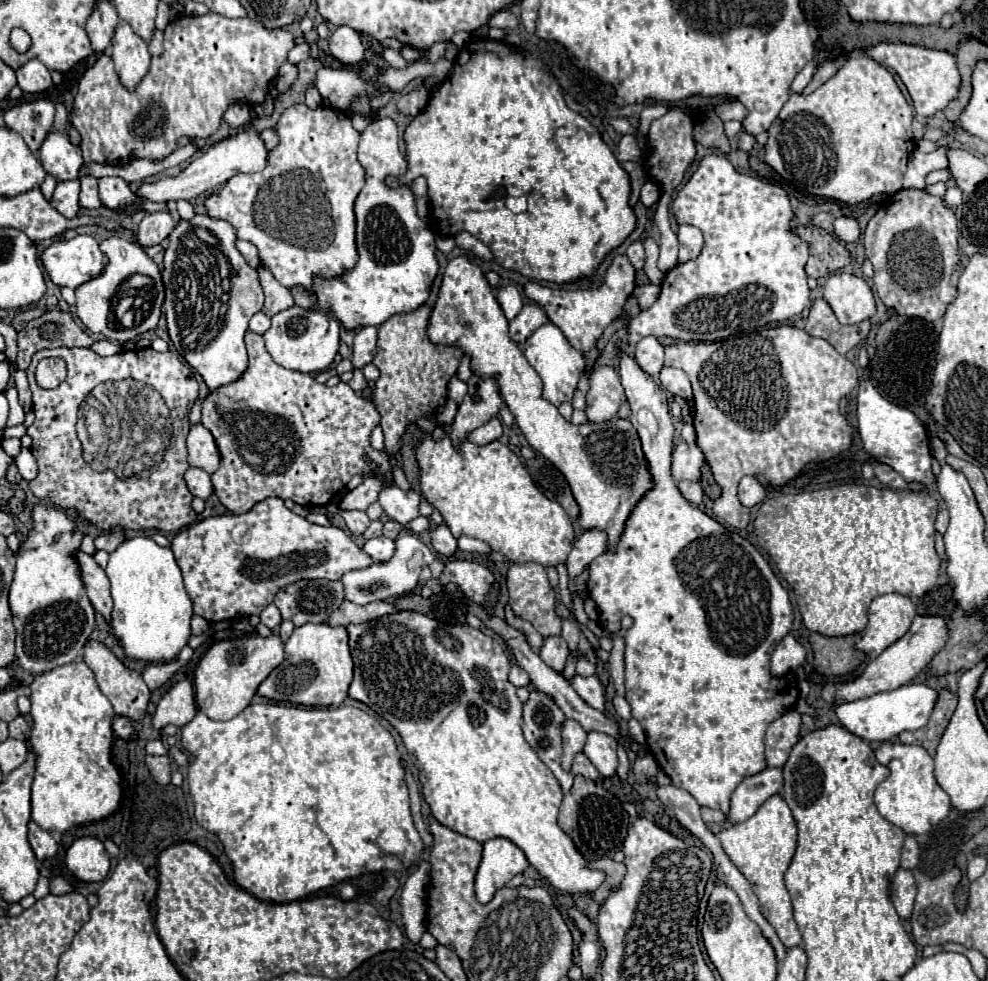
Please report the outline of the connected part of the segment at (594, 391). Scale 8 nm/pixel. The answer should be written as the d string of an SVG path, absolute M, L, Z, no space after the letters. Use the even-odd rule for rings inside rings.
M600 366L590 374L590 390L586 394L586 416L590 422L612 420L626 402L620 376L612 366Z

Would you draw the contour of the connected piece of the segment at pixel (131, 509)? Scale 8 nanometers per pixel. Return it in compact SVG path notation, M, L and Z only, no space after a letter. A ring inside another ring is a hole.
M52 348L52 350L40 350L32 356L32 364L26 370L28 382L32 386L32 400L34 400L34 414L36 420L28 428L28 436L32 436L32 454L38 460L38 476L30 482L30 490L40 500L50 500L52 504L60 508L76 508L86 520L96 524L102 530L160 530L160 532L178 532L190 524L196 522L198 514L192 510L192 494L186 488L184 472L188 468L186 462L186 436L188 436L188 412L194 404L194 398L198 398L198 382L186 362L180 362L180 358L174 352L156 352L152 348L144 350L130 350L120 352L114 356L98 356L90 348ZM60 356L68 364L68 376L66 380L54 388L44 390L36 384L34 370L36 364L44 358ZM134 378L142 380L144 384L150 384L160 392L160 396L166 400L166 406L170 408L172 416L172 442L166 450L166 460L158 464L158 468L150 468L150 472L142 472L142 476L130 476L122 480L120 476L114 476L114 472L94 472L82 458L82 448L78 448L80 440L76 438L76 420L78 420L78 408L82 404L82 396L94 388L94 384L100 384L102 380L124 380Z

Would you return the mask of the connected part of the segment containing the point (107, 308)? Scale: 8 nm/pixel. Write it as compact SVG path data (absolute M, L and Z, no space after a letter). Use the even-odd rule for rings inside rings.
M110 236L100 244L100 250L106 254L108 262L100 276L84 282L76 288L76 308L78 318L82 324L94 332L102 334L108 340L118 340L124 344L126 340L144 334L152 328L156 328L162 304L164 304L164 284L162 284L162 270L158 264L144 252L144 248L138 242ZM130 280L136 280L130 284ZM138 300L138 308L134 308L134 302ZM132 308L134 312L134 324L130 328L122 326L122 316Z

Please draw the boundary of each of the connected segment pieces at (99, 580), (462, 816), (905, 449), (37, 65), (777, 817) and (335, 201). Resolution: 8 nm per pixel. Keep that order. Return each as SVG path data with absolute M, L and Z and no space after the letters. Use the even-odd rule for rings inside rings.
M78 552L78 564L82 570L82 580L88 592L88 598L96 612L104 616L106 622L112 622L112 596L110 596L110 582L106 572L94 562L92 556Z
M398 612L398 614L390 614L390 616L382 616L378 620L370 620L366 624L350 624L348 626L348 634L350 634L350 650L352 650L352 658L354 658L354 682L350 684L348 696L354 700L364 702L366 706L370 706L376 714L380 714L382 718L386 718L402 736L406 750L414 756L414 764L420 772L420 784L422 784L422 796L430 806L432 818L438 820L442 826L474 838L478 842L486 842L490 838L502 836L512 840L528 858L528 862L550 880L552 886L564 890L564 892L592 892L594 888L598 888L604 880L604 872L596 872L596 870L588 870L586 862L582 860L582 854L574 848L574 844L570 844L570 838L558 828L556 824L556 816L558 816L558 806L562 802L562 788L558 786L558 782L554 780L552 772L546 768L546 764L534 754L534 750L528 746L528 742L524 740L522 734L522 702L516 696L516 688L508 682L508 672L512 668L510 658L506 654L506 650L502 648L502 644L490 636L486 636L484 632L470 628L470 626L444 626L442 622L428 618L424 614L418 612Z
M870 380L860 382L858 386L858 432L864 442L864 450L874 456L878 462L892 466L906 482L920 482L924 486L934 484L934 474L930 468L932 454L930 454L930 440L922 426L922 422L906 408L900 408L886 398L872 386Z
M30 60L22 68L18 68L16 70L16 78L18 78L18 86L24 92L30 92L30 94L42 92L42 90L52 86L50 72L40 60Z
M780 794L770 796L758 812L738 824L732 824L720 832L716 832L716 838L720 840L724 852L728 858L734 862L734 866L746 876L750 882L754 894L760 900L762 914L764 918L776 928L782 944L786 948L794 948L802 944L802 934L798 930L798 924L792 916L792 904L788 890L784 886L784 872L790 866L790 860L794 858L794 848L796 848L796 824L792 818L792 812L788 804L782 800Z
M306 104L290 106L280 116L276 132L280 144L270 150L268 166L258 174L238 174L230 178L220 194L206 200L206 212L214 218L228 220L238 230L240 240L252 242L260 252L262 266L270 268L280 284L288 288L302 286L312 292L316 276L324 280L338 278L350 272L358 262L354 202L364 186L364 170L356 160L360 134L342 112L330 108L312 110Z

